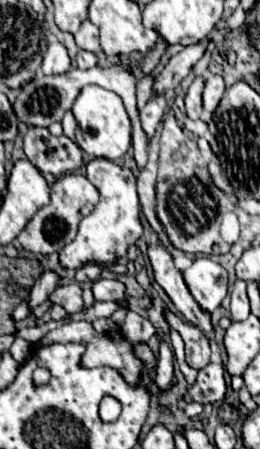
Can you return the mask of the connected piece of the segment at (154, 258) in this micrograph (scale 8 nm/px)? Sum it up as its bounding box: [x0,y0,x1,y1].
[149,246,213,336]

